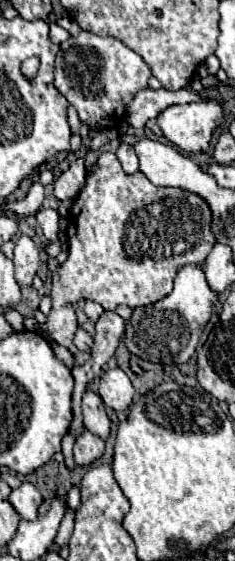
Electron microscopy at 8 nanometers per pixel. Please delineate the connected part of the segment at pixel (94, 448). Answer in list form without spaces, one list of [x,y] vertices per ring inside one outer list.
[[[85,430],[73,446],[77,466],[89,466],[97,458],[101,458],[103,452],[105,452],[105,442],[101,438],[97,438],[95,434],[91,434],[89,430]]]

